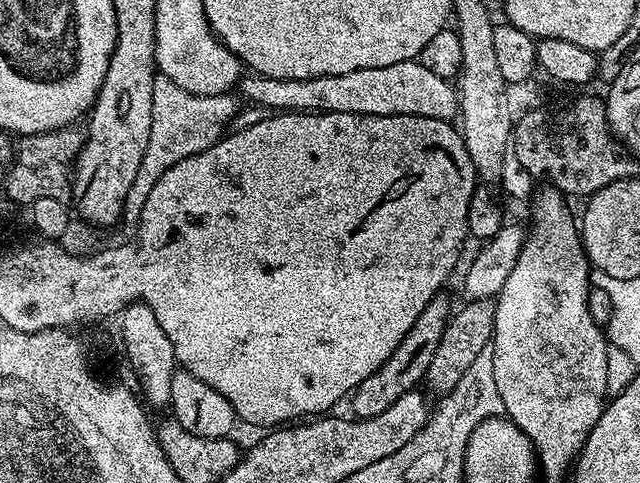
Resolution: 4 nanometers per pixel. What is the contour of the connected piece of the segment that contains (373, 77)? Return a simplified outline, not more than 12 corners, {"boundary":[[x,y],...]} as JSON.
{"boundary":[[418,60],[341,76],[251,74],[268,110],[369,116],[459,114],[458,89]]}

